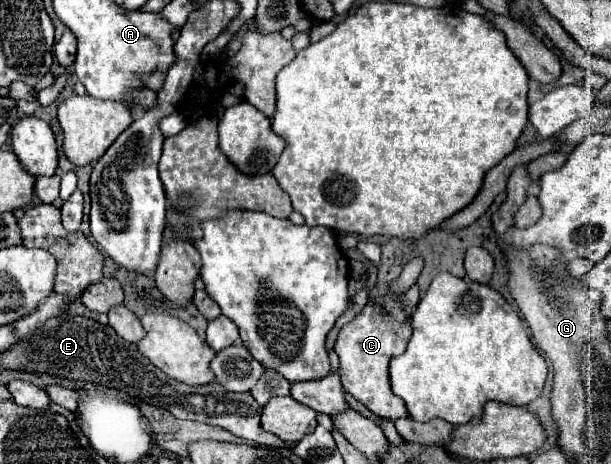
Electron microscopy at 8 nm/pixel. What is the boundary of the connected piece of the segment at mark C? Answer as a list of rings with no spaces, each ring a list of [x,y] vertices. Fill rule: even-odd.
[[[377,297],[369,299],[365,309],[345,327],[341,327],[335,341],[343,389],[353,395],[359,403],[363,403],[373,415],[389,421],[397,421],[409,415],[405,401],[393,395],[389,385],[389,361],[407,349],[409,337],[411,313],[407,313],[399,303],[389,297]]]

